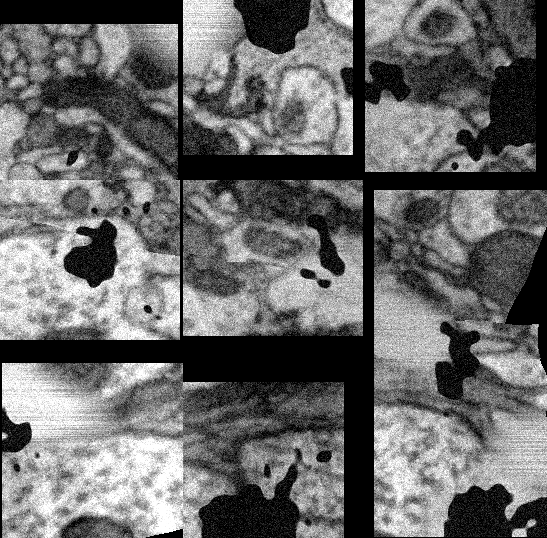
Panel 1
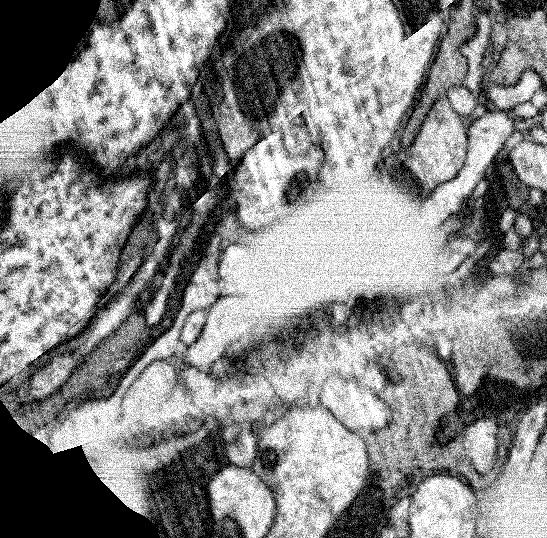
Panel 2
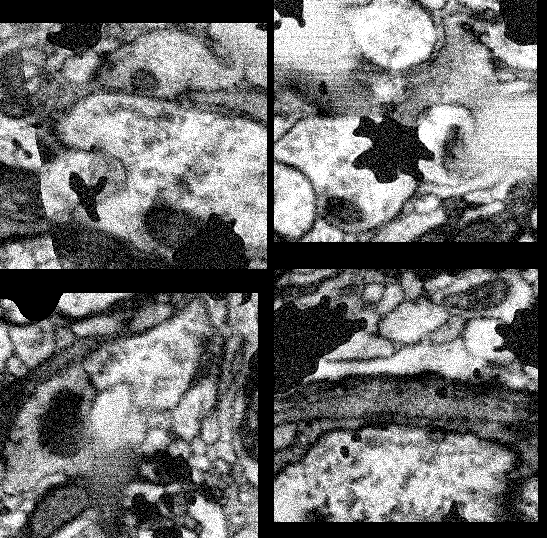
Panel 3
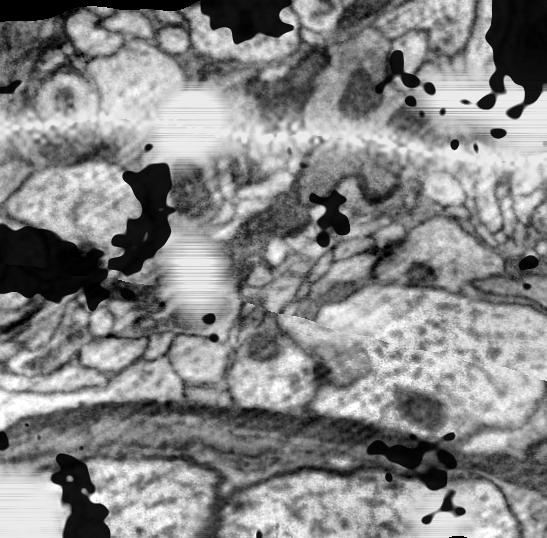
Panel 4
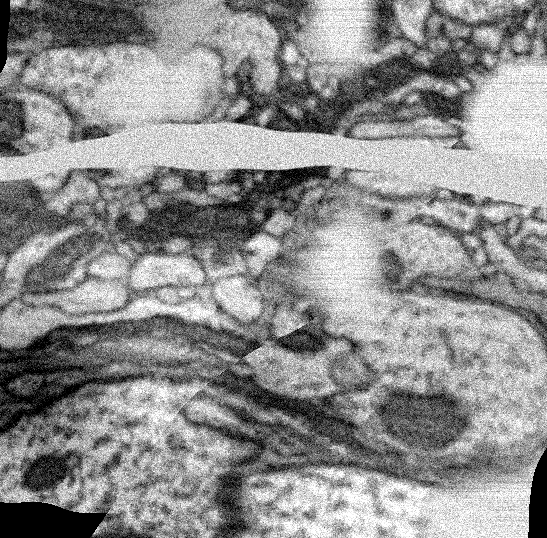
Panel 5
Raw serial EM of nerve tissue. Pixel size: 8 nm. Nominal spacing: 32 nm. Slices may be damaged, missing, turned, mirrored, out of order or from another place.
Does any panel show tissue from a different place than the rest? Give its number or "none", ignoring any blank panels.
none

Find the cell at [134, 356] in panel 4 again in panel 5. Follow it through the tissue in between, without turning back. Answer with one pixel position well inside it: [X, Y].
[160, 269]

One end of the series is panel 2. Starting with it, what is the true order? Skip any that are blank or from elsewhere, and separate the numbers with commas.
2, 5, 1, 3, 4

